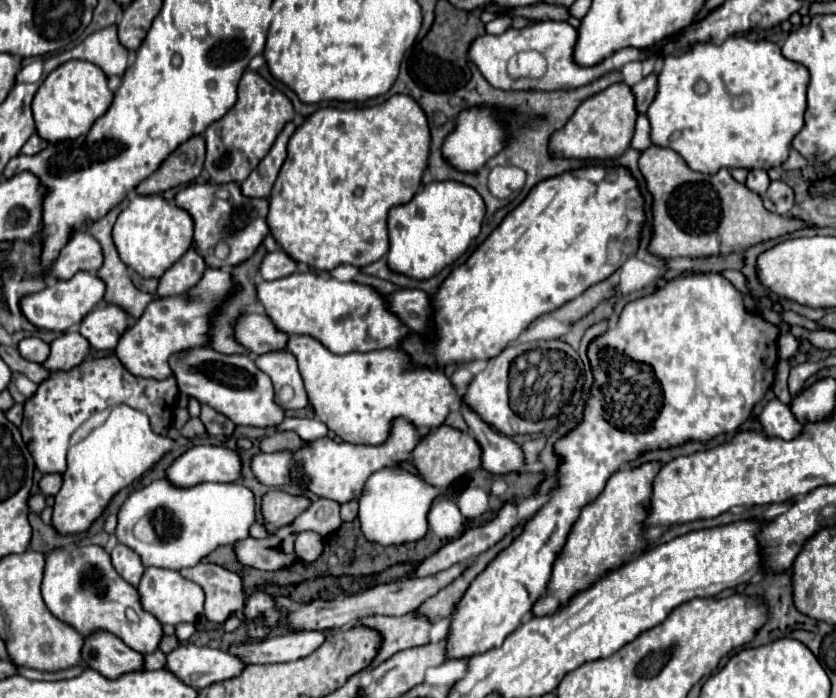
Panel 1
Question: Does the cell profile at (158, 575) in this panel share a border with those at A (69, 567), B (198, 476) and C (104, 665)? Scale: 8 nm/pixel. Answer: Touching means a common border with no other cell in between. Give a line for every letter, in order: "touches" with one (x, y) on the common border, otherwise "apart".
A: touches (146, 609)
B: apart
C: apart

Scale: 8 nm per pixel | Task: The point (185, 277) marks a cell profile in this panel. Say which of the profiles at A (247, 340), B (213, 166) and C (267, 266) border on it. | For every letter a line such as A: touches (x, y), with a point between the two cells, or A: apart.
A: apart
B: apart
C: apart

